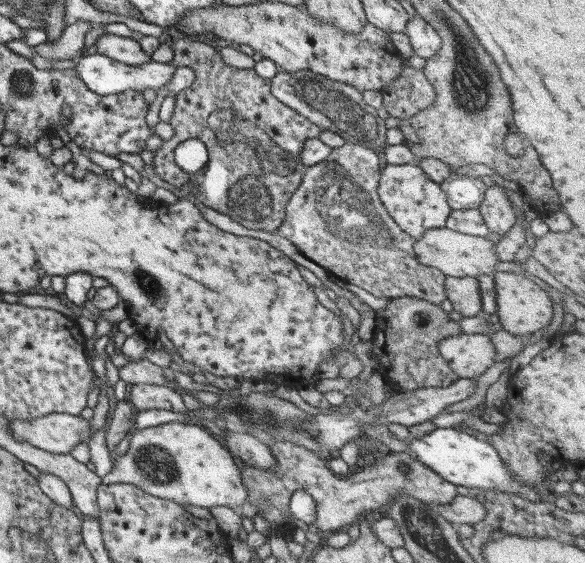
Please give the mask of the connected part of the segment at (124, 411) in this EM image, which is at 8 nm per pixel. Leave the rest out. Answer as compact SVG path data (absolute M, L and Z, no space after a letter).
M126 396L116 403L104 436L106 449L112 462L118 456L113 453L113 449L117 447L117 443L125 437L125 434L133 429L133 416L135 415L135 411L134 405Z

